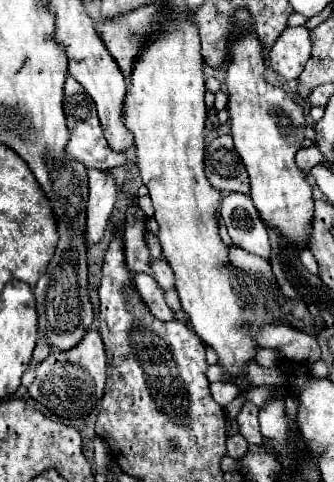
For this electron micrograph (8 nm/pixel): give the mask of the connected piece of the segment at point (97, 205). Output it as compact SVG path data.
M89 169L89 201L87 201L87 243L95 245L103 239L113 205L117 199L117 187L105 171Z

